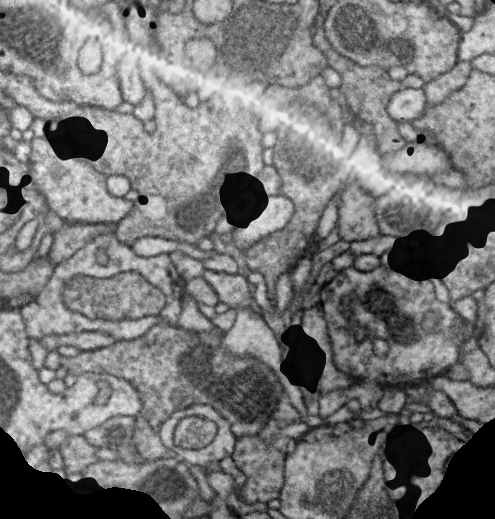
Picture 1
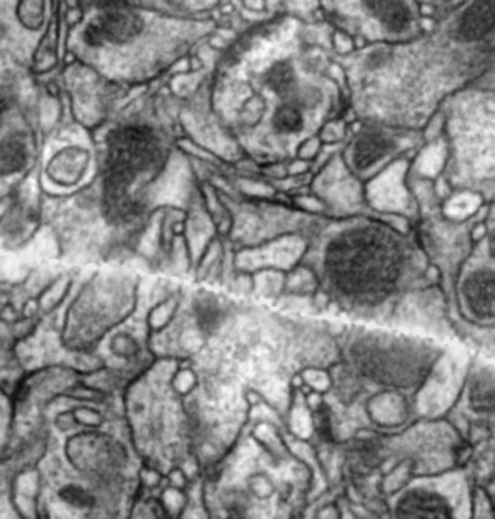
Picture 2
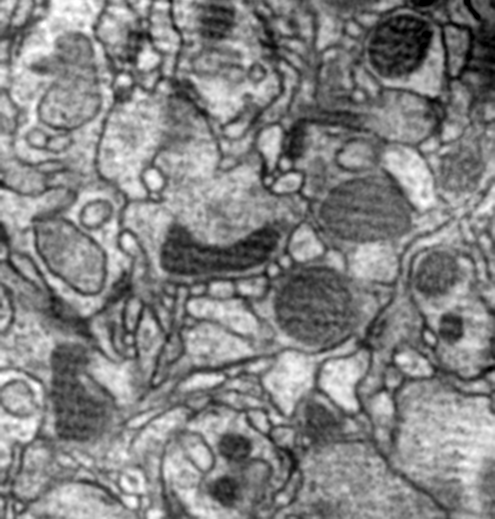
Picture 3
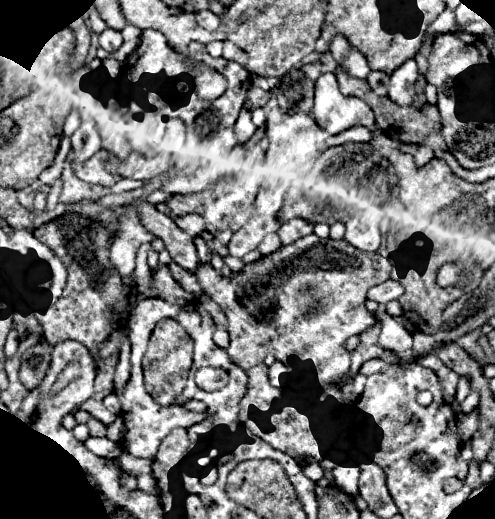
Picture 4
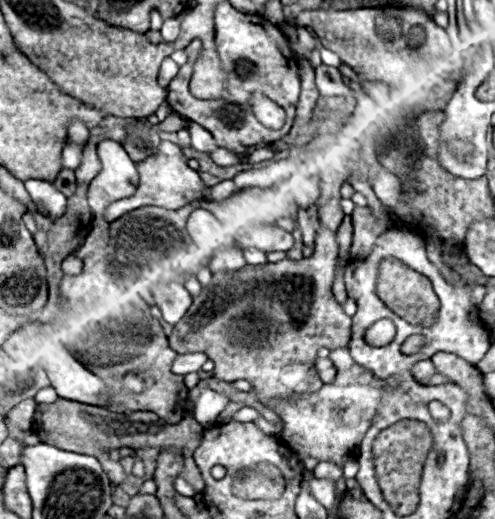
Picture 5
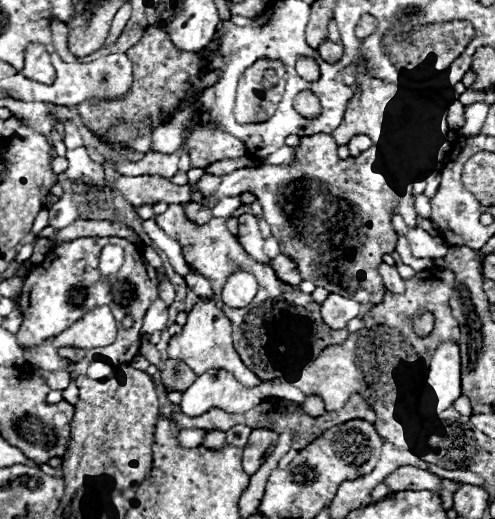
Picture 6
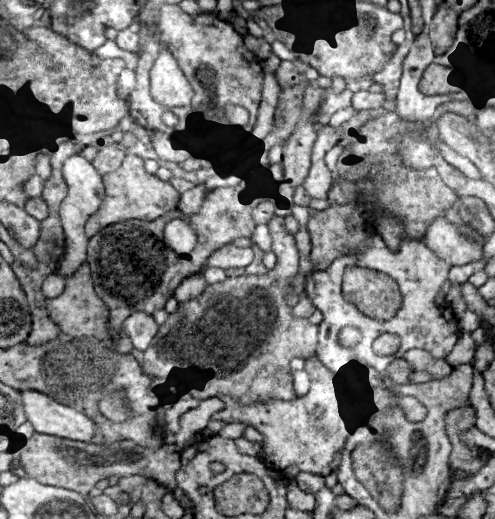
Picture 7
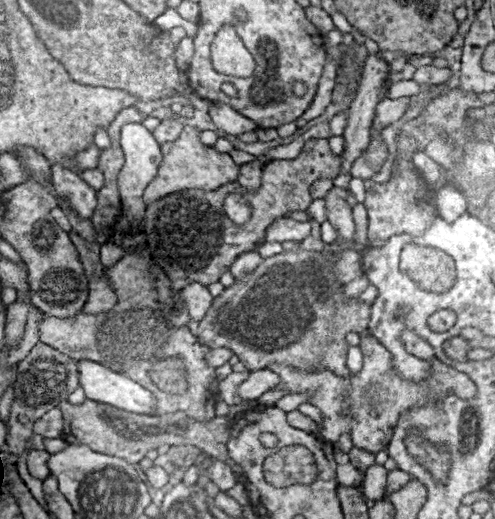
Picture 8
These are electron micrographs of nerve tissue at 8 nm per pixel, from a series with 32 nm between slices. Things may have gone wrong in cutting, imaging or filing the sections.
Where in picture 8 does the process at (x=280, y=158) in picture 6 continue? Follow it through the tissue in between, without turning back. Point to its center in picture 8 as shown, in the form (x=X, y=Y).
(x=353, y=289)

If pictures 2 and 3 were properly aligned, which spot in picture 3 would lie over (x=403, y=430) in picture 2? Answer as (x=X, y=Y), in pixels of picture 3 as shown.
(x=375, y=134)

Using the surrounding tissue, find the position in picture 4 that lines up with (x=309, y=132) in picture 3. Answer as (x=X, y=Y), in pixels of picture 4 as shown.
(x=432, y=320)

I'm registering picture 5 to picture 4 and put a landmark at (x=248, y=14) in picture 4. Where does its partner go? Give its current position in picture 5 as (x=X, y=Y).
(x=133, y=49)

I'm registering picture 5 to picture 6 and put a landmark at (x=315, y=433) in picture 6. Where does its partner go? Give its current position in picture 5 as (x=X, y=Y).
(x=45, y=258)

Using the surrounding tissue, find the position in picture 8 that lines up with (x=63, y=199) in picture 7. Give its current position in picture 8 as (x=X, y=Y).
(x=121, y=167)

